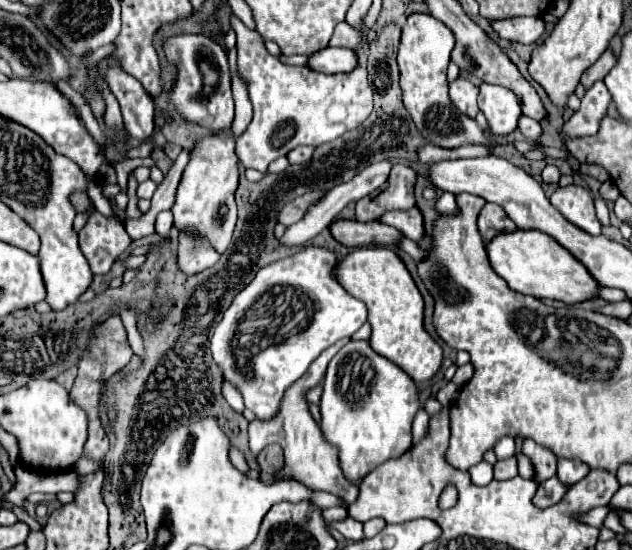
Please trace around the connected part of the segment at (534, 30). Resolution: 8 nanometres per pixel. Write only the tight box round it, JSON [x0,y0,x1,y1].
[492,17,546,45]

